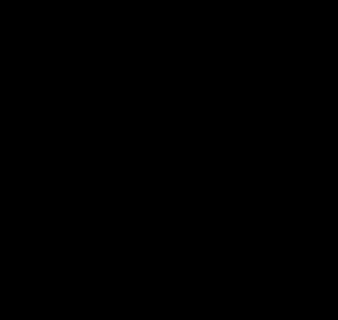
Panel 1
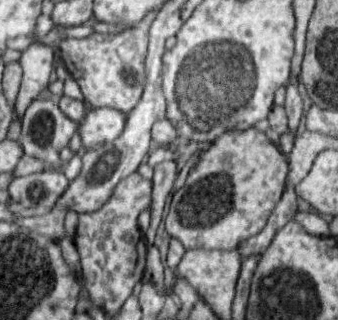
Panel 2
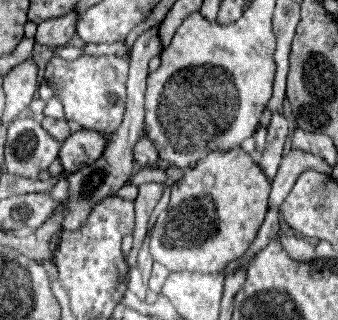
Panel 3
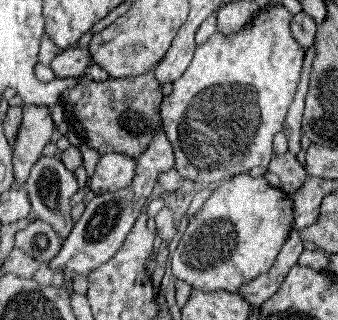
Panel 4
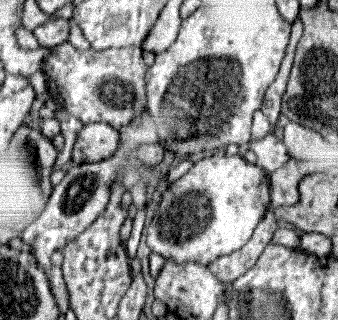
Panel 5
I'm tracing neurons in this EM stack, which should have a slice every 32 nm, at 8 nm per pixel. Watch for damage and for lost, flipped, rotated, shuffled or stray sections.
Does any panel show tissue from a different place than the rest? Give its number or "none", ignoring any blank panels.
none

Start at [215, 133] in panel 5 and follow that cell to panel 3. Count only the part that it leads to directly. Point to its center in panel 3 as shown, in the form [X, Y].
[212, 83]

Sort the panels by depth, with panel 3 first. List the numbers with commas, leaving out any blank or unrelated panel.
3, 2, 4, 5

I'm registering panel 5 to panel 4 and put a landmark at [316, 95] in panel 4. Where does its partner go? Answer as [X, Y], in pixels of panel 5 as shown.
[298, 75]

